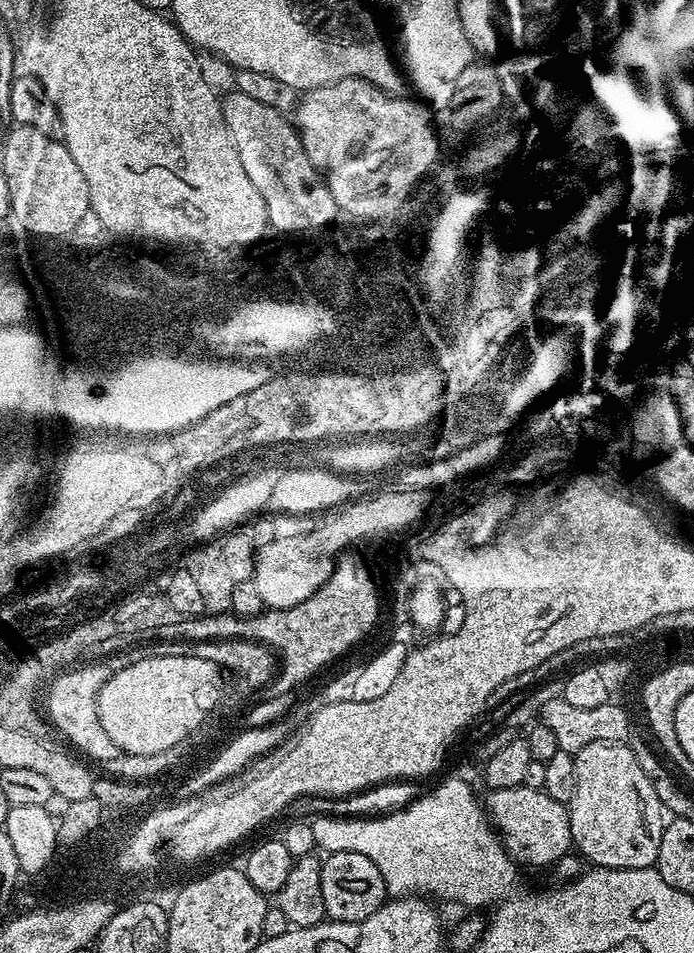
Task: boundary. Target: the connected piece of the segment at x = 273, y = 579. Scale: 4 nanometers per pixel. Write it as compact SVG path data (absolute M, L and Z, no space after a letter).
M397 492L393 493L394 498L374 498L374 496L361 497L348 501L346 504L339 505L333 511L327 513L322 519L322 524L317 523L310 529L308 534L295 536L293 538L282 538L266 546L257 549L253 561L252 579L256 584L256 589L265 607L269 609L288 609L298 603L304 602L312 595L317 584L312 584L312 580L316 580L316 572L308 572L308 564L312 564L312 560L308 560L308 556L312 556L312 552L316 552L316 556L320 556L320 560L328 560L328 556L338 559L342 552L361 542L366 542L368 538L380 536L388 532L396 532L416 523L424 514L428 506L428 496L425 492Z

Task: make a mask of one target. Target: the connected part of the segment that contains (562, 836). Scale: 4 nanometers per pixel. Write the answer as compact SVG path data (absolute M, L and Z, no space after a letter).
M493 788L487 793L486 811L500 837L504 848L517 865L533 864L536 868L554 866L562 857L567 856L573 849L573 832L570 830L568 807L550 798L543 788Z

